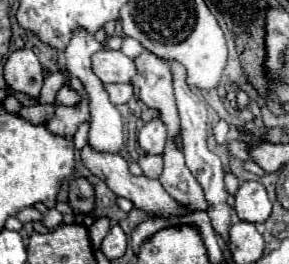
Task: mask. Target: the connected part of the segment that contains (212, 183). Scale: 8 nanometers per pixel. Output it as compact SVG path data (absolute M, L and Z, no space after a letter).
M165 60L171 68L171 74L173 74L173 90L175 90L175 102L177 102L177 110L179 110L179 118L181 118L181 136L183 136L183 154L185 154L185 162L187 162L187 168L193 172L193 176L199 180L199 184L203 186L205 190L205 198L209 200L209 204L213 204L213 208L209 208L209 218L211 218L211 224L213 228L225 238L227 238L227 232L231 228L231 204L227 202L229 200L229 194L223 186L223 166L221 166L221 160L219 156L211 154L211 150L207 148L207 136L205 136L205 128L207 128L207 106L203 104L203 100L191 90L191 86L187 84L185 80L185 68L183 64L175 62L175 60Z

